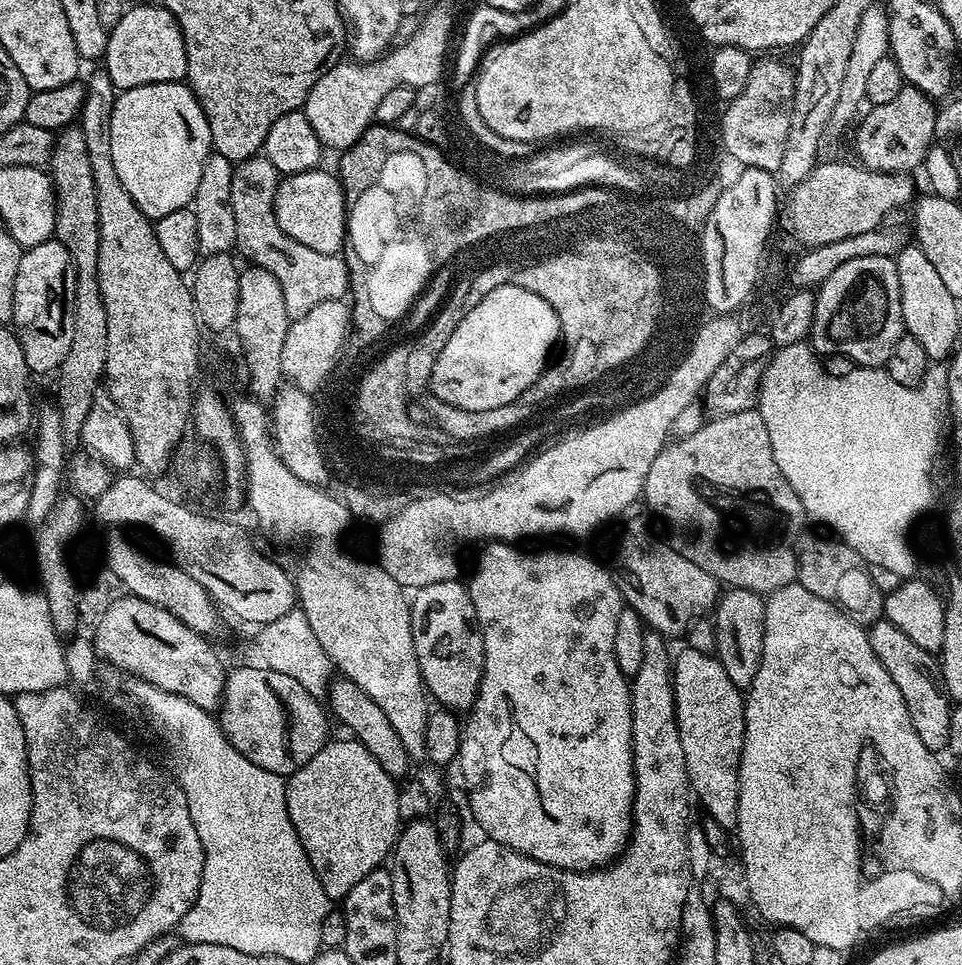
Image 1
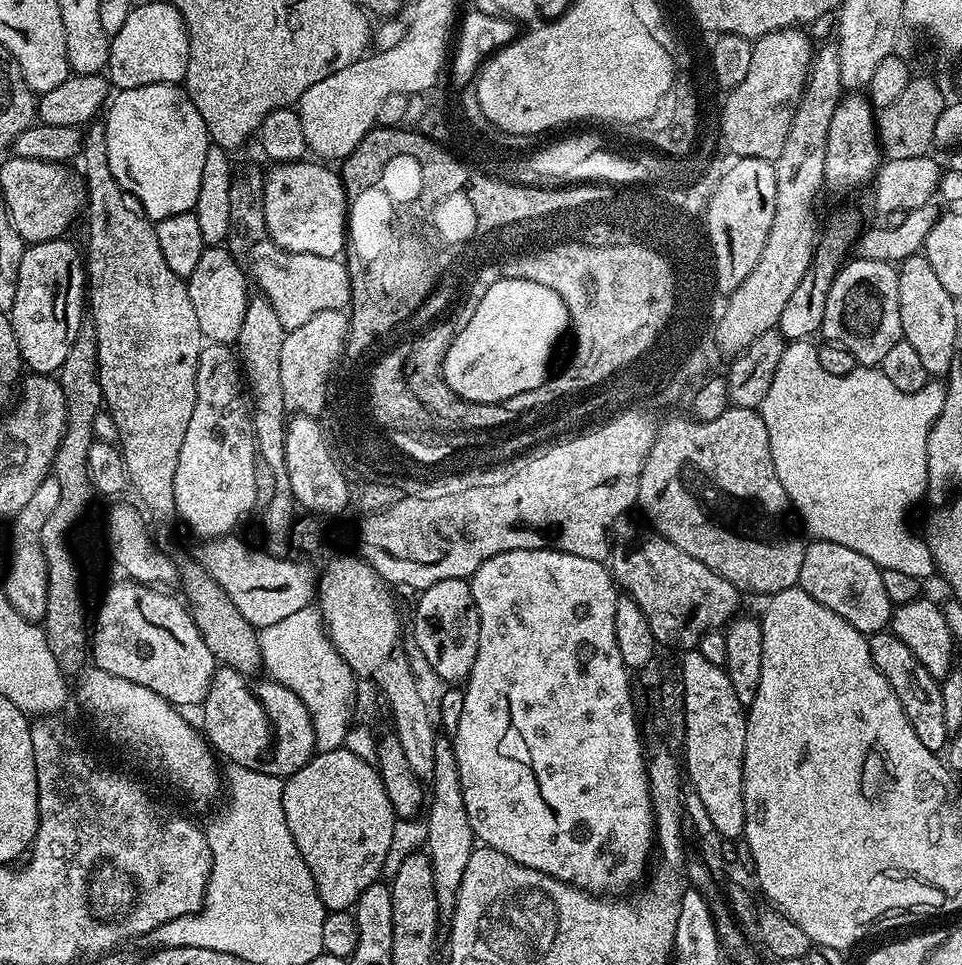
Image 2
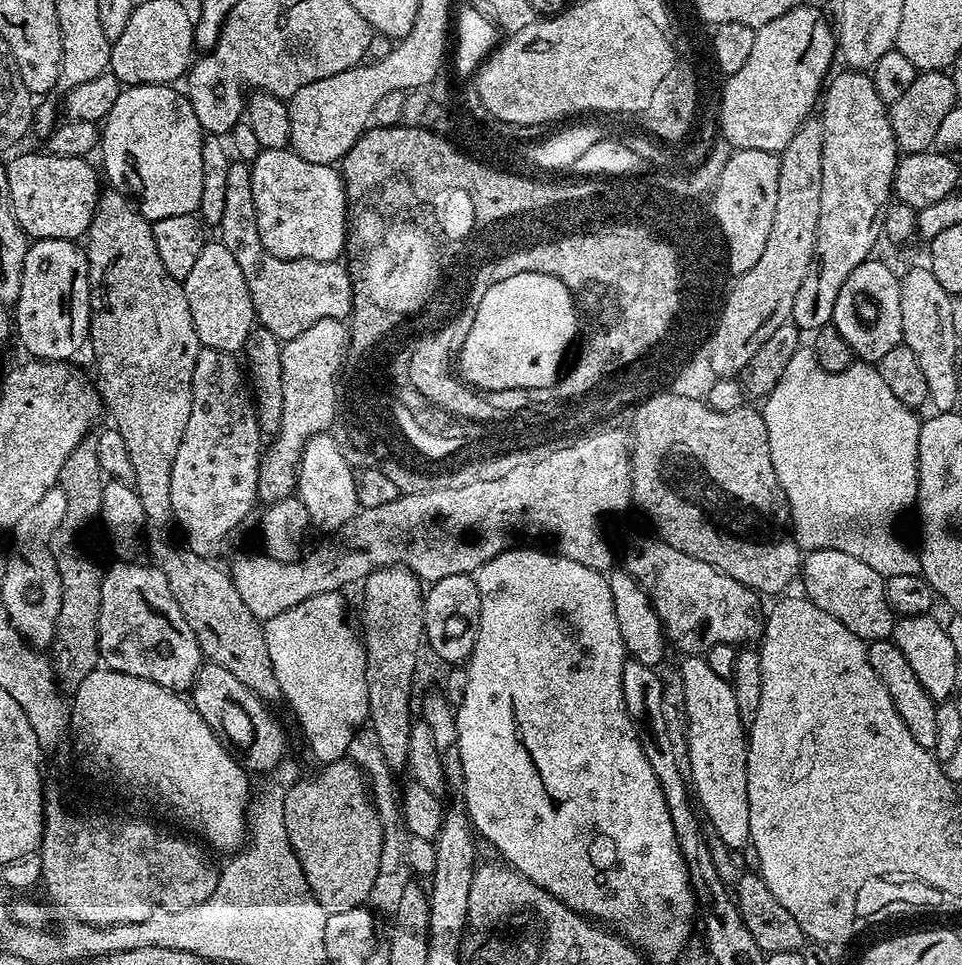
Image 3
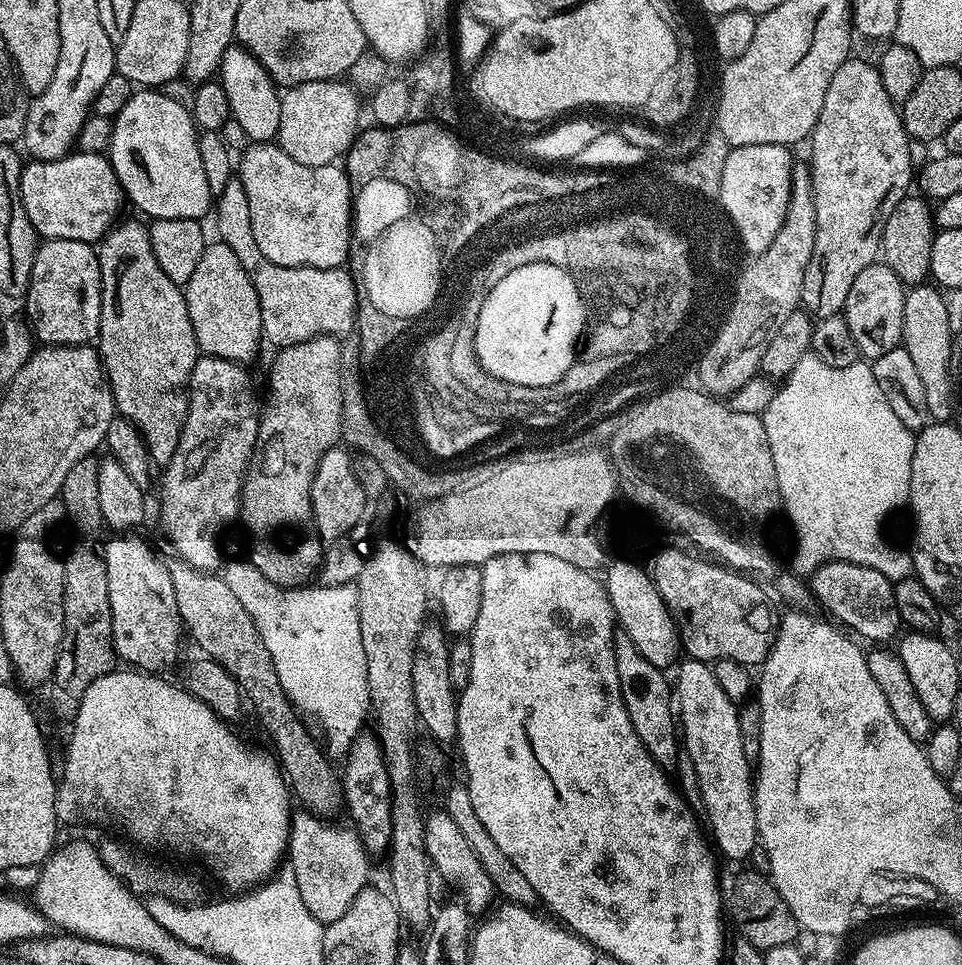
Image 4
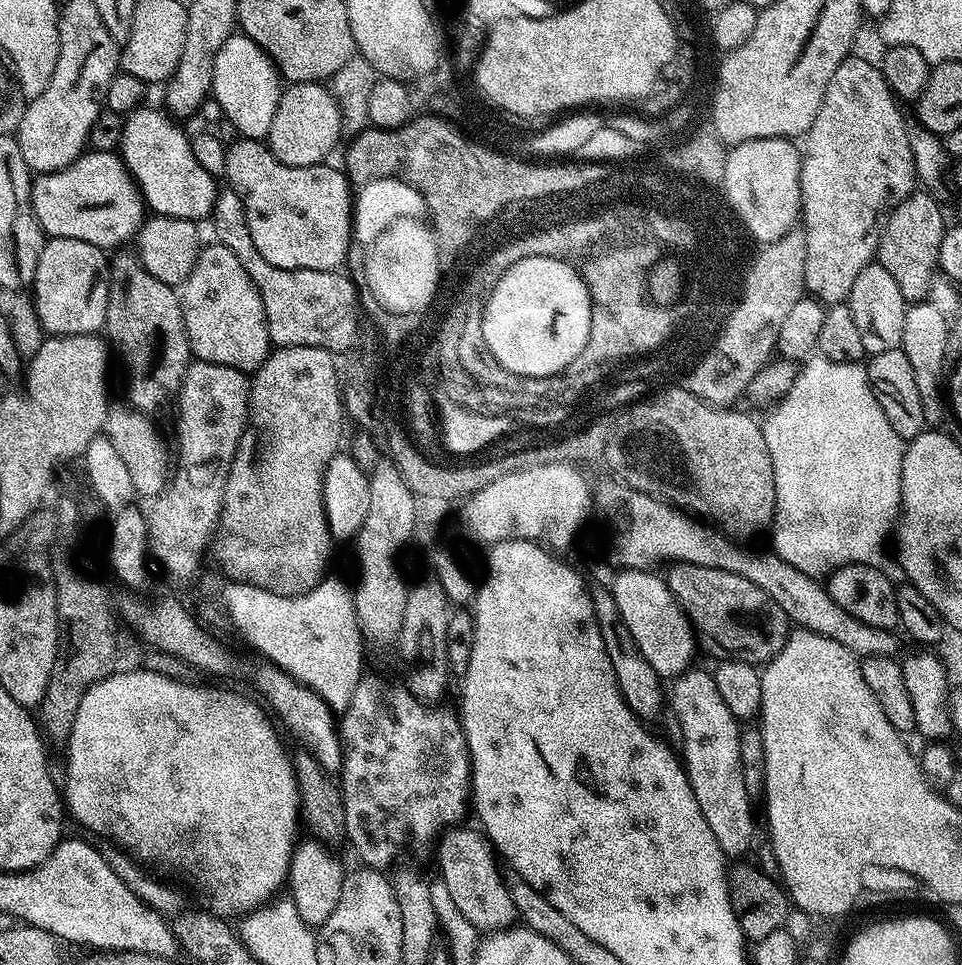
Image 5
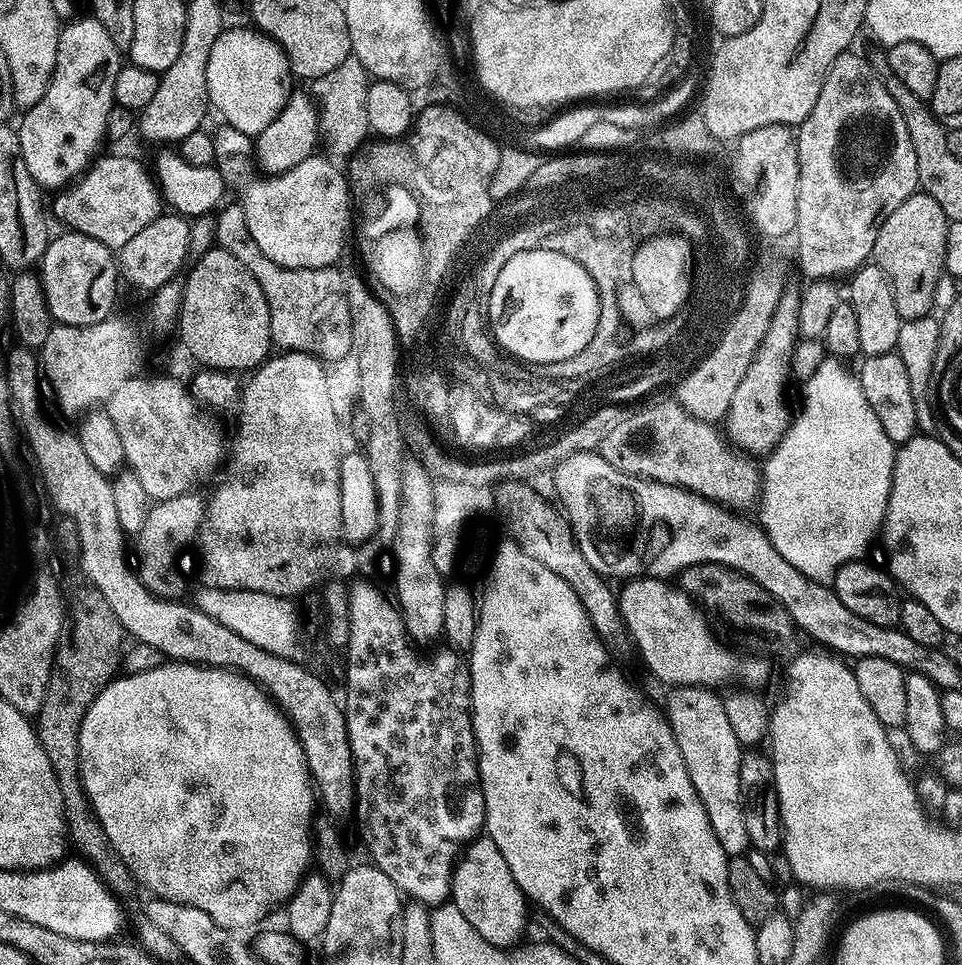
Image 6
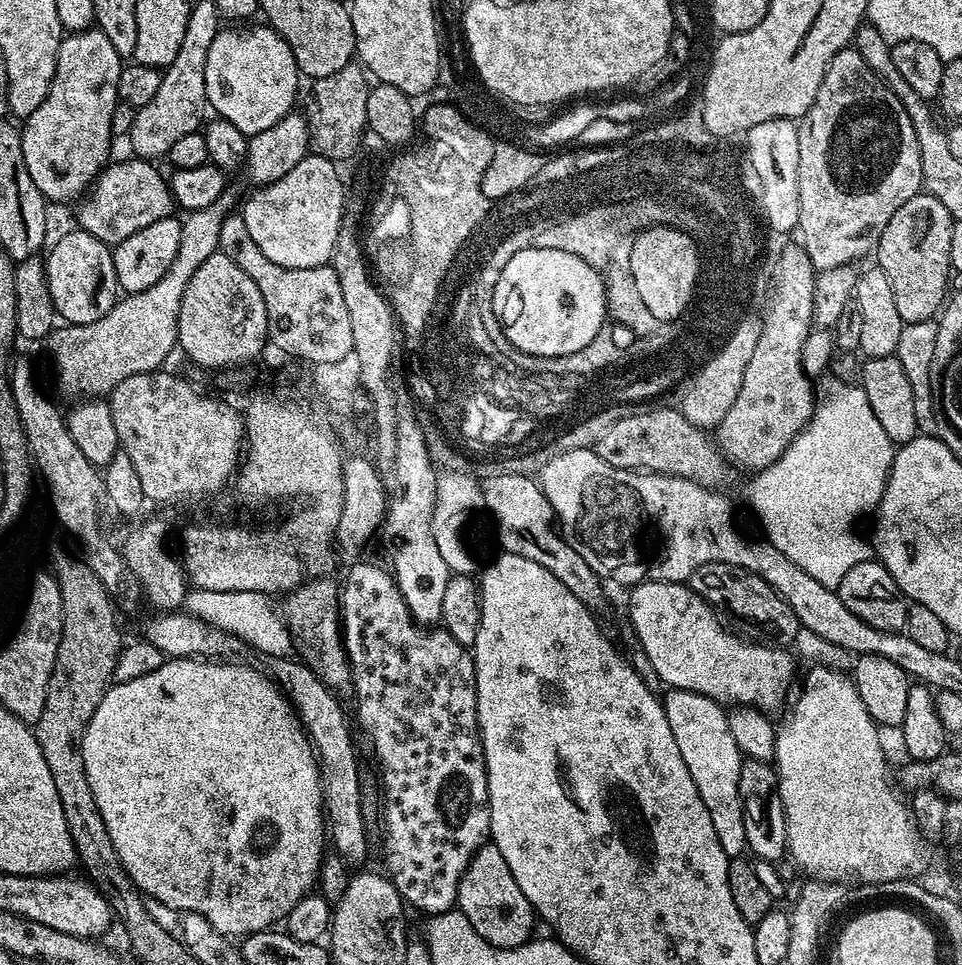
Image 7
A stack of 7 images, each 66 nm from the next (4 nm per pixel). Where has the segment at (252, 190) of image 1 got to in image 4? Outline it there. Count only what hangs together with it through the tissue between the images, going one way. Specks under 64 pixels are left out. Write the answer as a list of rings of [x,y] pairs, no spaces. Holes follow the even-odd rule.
[[[239,178],[226,182],[214,200],[216,236],[234,252],[249,275],[261,304],[263,339],[275,346],[287,346],[312,340],[315,336],[344,338],[356,321],[356,284],[352,275],[339,268],[295,268],[278,266],[258,250],[250,226],[250,202]]]

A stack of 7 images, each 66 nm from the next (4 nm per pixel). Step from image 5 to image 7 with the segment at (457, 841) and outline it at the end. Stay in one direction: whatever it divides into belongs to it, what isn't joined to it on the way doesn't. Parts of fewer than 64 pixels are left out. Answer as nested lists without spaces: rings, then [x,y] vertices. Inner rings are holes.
[[[485,842],[468,863],[458,886],[456,908],[466,914],[469,925],[496,948],[517,948],[533,939],[532,903],[522,894],[518,882],[514,882],[514,874],[510,874],[510,866],[506,866],[506,858],[502,858],[502,850],[498,850],[496,844]]]

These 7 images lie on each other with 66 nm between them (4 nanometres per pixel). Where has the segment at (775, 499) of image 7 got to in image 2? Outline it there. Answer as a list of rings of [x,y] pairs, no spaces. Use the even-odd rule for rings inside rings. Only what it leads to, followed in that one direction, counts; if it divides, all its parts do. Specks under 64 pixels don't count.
[[[811,339],[793,340],[785,343],[782,362],[778,362],[778,370],[774,370],[774,380],[770,382],[770,390],[766,390],[764,401],[758,409],[762,422],[766,422],[766,430],[770,434],[770,454],[774,458],[774,470],[778,474],[778,482],[786,490],[792,507],[802,525],[803,531],[809,532],[809,537],[818,540],[838,542],[838,546],[850,546],[850,550],[858,550],[858,554],[866,554],[870,562],[874,562],[882,570],[898,570],[899,573],[910,574],[914,579],[923,581],[934,572],[932,555],[927,543],[920,540],[908,529],[908,515],[916,503],[925,499],[928,491],[928,471],[926,470],[926,442],[932,429],[932,423],[944,409],[945,385],[937,379],[929,379],[922,390],[903,392],[891,385],[890,378],[876,366],[858,366],[850,374],[835,376],[826,374],[818,363],[817,345]]]

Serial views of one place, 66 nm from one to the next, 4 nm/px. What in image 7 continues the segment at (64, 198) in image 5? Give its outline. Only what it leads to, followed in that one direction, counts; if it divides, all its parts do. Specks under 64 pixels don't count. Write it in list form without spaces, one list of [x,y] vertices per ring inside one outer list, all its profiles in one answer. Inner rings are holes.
[[[131,159],[109,163],[96,177],[83,201],[85,204],[76,212],[79,231],[94,234],[94,238],[109,246],[122,243],[130,234],[138,234],[142,226],[150,226],[174,212],[172,189],[166,176],[151,160]]]

